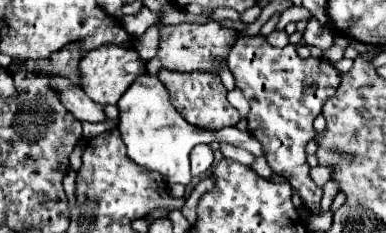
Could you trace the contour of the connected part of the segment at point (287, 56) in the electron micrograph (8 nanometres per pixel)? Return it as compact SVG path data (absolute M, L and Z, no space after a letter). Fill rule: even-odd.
M260 35L240 37L230 49L228 67L234 73L236 87L240 87L250 101L248 131L262 143L268 165L276 175L290 181L310 215L320 215L322 187L318 187L310 177L306 143L316 137L312 123L320 115L326 99L336 93L340 71L326 59L298 57L294 45L286 45L282 49L272 47Z

